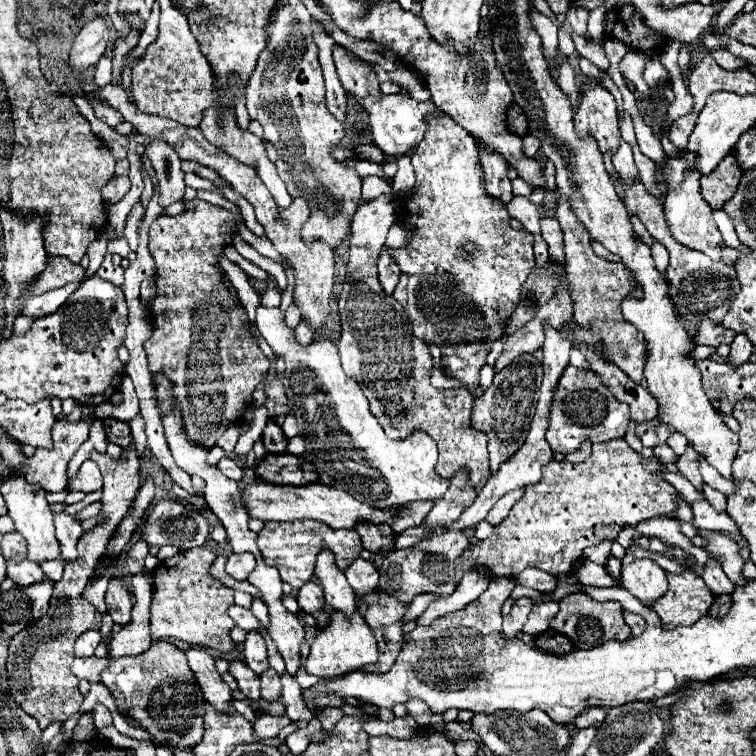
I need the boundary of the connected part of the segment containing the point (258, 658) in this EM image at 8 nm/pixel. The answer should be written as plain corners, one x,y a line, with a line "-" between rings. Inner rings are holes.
249,630
243,646
245,646
243,656
245,656
245,662
249,664
249,668
255,674
265,672
269,668
269,664
267,664
267,642
261,636
261,630

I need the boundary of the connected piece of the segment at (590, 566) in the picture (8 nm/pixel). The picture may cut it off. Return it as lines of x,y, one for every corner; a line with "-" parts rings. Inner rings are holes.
583,562
583,566
577,570
577,580
581,584
599,584
599,586
615,586
613,578
595,562

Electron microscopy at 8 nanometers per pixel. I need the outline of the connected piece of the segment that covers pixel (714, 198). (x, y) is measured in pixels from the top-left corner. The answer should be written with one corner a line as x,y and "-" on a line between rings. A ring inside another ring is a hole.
729,152
711,174
701,176
701,194
711,208
721,208
729,200
739,184
741,166
735,152

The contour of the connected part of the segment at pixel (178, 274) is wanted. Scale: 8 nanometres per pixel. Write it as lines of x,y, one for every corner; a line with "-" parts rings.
199,198
185,202
185,206
187,212
179,216
161,216
149,228
149,252
157,266
157,312
163,310
165,320
155,322
153,336
145,342
145,350
149,356
149,370
157,372
157,368
161,368
169,380
177,384
177,400
181,400
181,412
185,412
189,436
193,436
197,444
211,448
229,424
237,424
243,418
243,412
253,402
253,390
261,382
255,356
261,356
261,372
269,370
269,360
259,346
249,340
249,332
245,332
245,312
241,312
239,302
225,292
221,270
217,268
217,256
221,254
223,244
229,244
231,232
237,230
237,216

